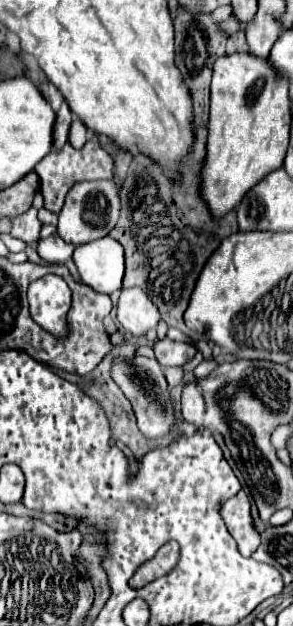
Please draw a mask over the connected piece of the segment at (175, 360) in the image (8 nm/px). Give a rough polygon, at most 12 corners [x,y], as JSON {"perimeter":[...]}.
{"perimeter":[[156,340],[156,360],[168,366],[184,366],[196,348],[184,342]]}

